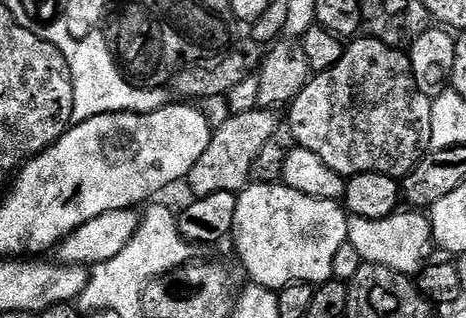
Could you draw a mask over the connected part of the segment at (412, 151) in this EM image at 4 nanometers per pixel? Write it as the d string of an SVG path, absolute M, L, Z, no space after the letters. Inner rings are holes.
M357 37L346 46L339 65L318 71L301 92L288 104L287 126L292 142L303 149L311 149L335 173L346 177L359 173L383 173L404 177L430 150L431 109L433 99L419 89L411 61L404 50L388 47L383 41Z

